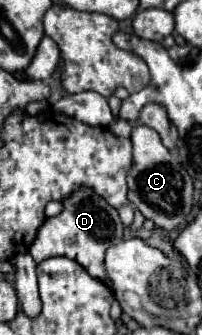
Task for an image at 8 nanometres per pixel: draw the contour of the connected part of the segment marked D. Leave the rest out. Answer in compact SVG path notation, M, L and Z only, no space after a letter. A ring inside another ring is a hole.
M77 187L69 197L63 201L63 211L55 217L45 219L45 223L39 227L35 241L29 247L31 257L39 263L41 259L49 259L53 255L65 255L79 265L85 267L89 275L95 279L105 279L105 265L103 257L107 247L117 245L123 239L123 223L117 215L117 209L111 207L103 197L99 197L89 187Z

